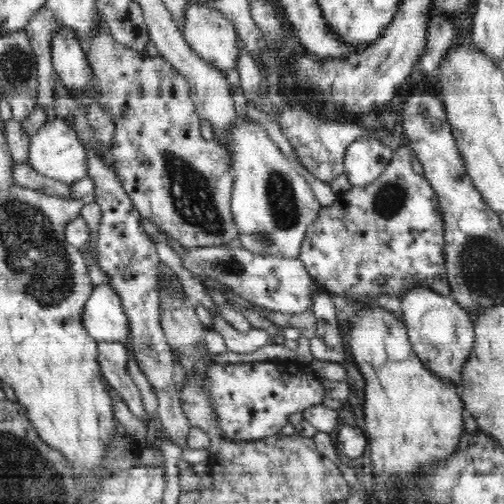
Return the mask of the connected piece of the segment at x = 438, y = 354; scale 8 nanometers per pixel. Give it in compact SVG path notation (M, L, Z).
M416 285L400 294L407 334L414 352L428 370L460 388L460 374L472 350L475 334L469 313L451 296Z

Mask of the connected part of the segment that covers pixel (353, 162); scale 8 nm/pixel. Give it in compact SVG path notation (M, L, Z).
M360 137L345 150L344 173L353 187L375 182L394 155L394 151L374 137Z

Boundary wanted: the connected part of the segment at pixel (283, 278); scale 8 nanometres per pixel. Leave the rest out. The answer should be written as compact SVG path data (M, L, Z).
M219 246L194 247L180 255L182 266L193 276L199 276L202 282L218 280L236 296L248 300L248 304L290 314L306 312L313 304L311 288L314 280L299 257L266 256L244 248Z

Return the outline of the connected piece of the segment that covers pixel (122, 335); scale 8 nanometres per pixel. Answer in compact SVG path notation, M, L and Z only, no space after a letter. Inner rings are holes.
M108 284L96 285L86 301L84 328L96 342L130 343L130 321L122 308L120 297Z

